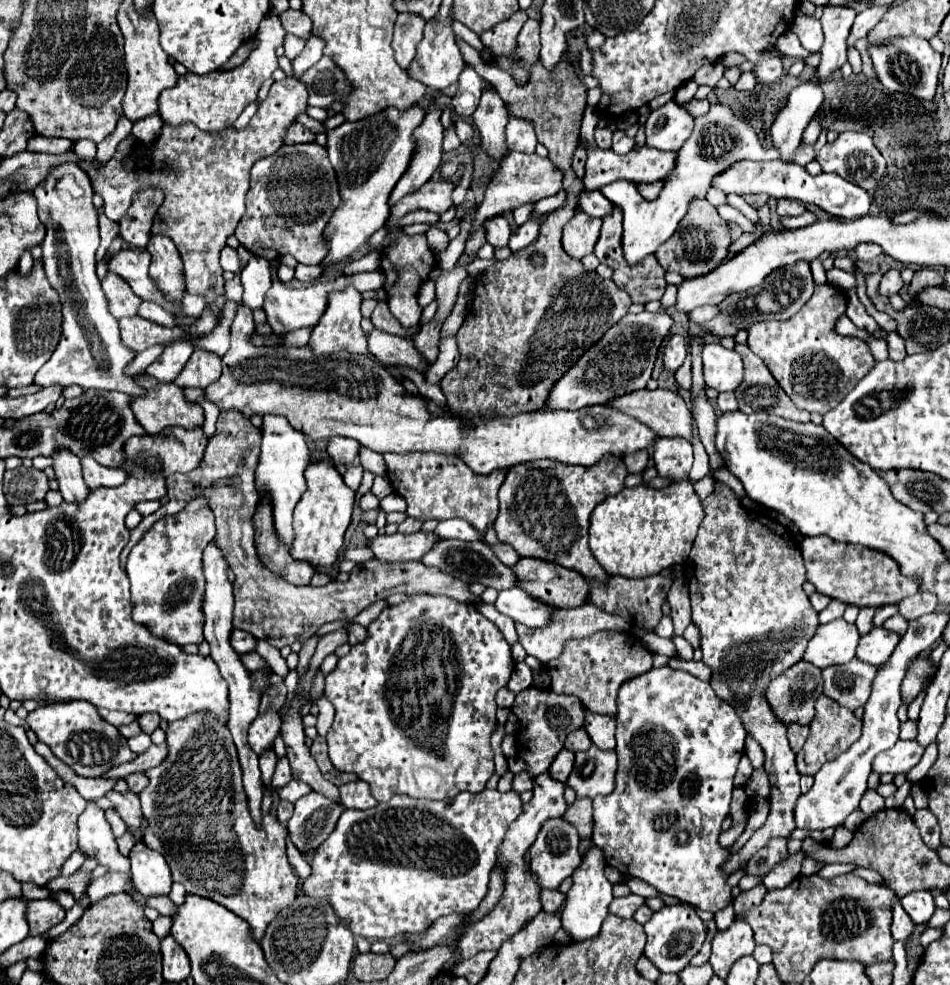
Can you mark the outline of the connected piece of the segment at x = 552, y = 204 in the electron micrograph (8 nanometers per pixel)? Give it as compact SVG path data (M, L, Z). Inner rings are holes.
M561 190L561 192L557 192L555 196L549 196L549 198L541 200L541 202L537 202L533 214L541 214L541 212L545 212L545 210L551 210L551 208L559 208L559 206L563 206L563 204L565 204L565 196L567 196L565 190Z

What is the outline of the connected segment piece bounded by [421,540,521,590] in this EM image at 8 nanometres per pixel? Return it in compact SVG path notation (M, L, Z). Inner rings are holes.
M439 540L435 546L421 558L425 566L439 568L441 572L447 572L453 578L461 578L463 582L479 582L483 586L491 586L495 590L509 590L517 588L521 580L517 574L499 562L499 558L491 552L491 548L485 542L465 542L465 540Z

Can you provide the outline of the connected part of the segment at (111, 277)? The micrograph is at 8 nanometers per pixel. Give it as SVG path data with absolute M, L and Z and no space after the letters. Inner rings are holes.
M107 272L107 276L101 280L101 286L107 296L109 314L113 318L137 314L137 306L141 304L141 298L137 298L137 294L133 294L133 290L129 290L129 284L123 282L123 278L119 274Z

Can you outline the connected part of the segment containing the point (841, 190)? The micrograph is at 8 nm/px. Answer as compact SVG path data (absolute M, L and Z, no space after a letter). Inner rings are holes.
M739 160L733 166L729 166L727 170L723 170L721 174L717 174L713 178L713 186L727 194L729 192L739 194L739 196L767 194L773 198L791 198L791 200L799 200L803 204L815 204L815 206L823 208L825 212L829 212L831 216L839 216L843 220L861 218L869 212L869 206L871 206L869 194L865 190L861 190L859 186L843 180L841 176L837 176L837 174L811 176L803 166L785 164L781 160L769 160L769 162Z

